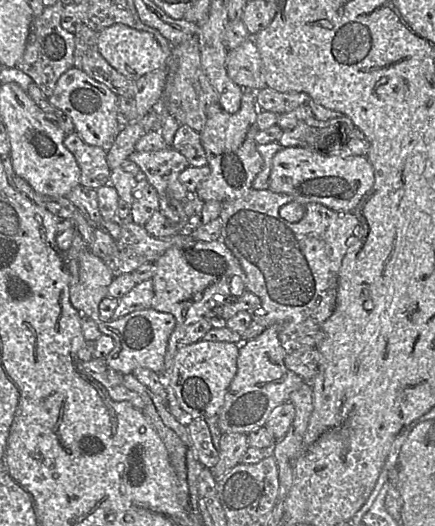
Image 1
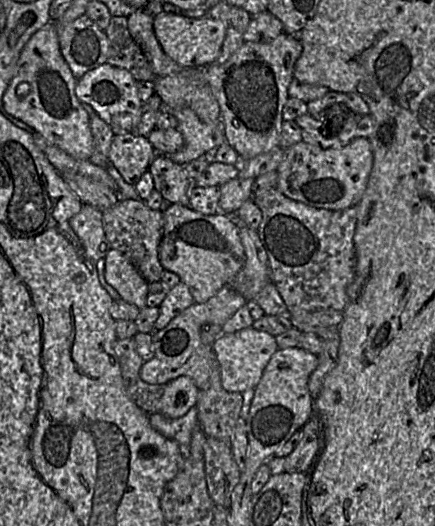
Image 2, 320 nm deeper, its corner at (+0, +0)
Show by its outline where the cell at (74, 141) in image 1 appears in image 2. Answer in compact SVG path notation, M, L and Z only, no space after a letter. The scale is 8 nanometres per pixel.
M128 132L114 136L108 158L123 179L135 185L157 155L147 137Z

